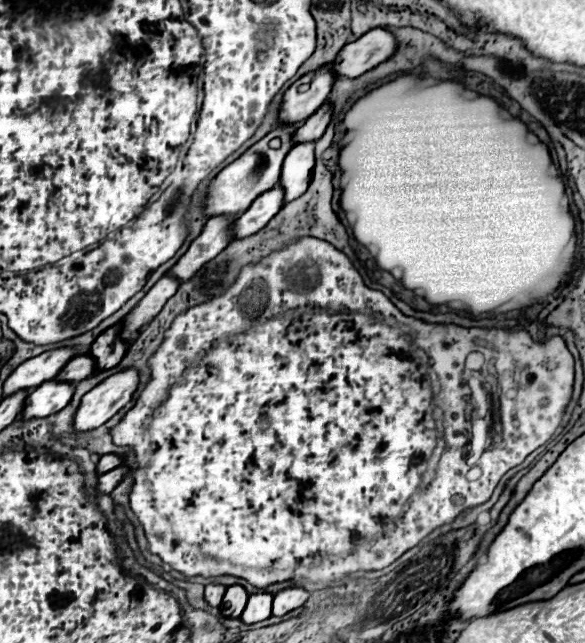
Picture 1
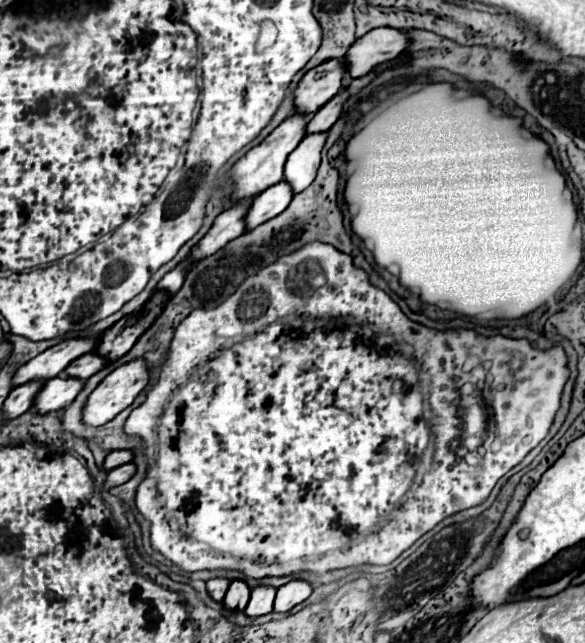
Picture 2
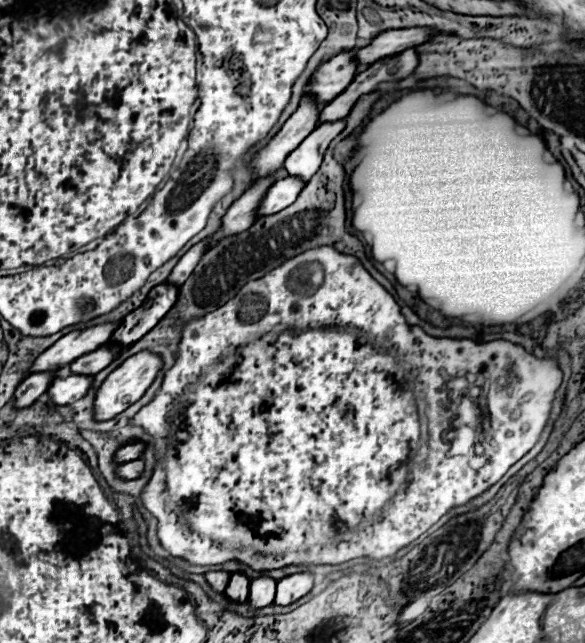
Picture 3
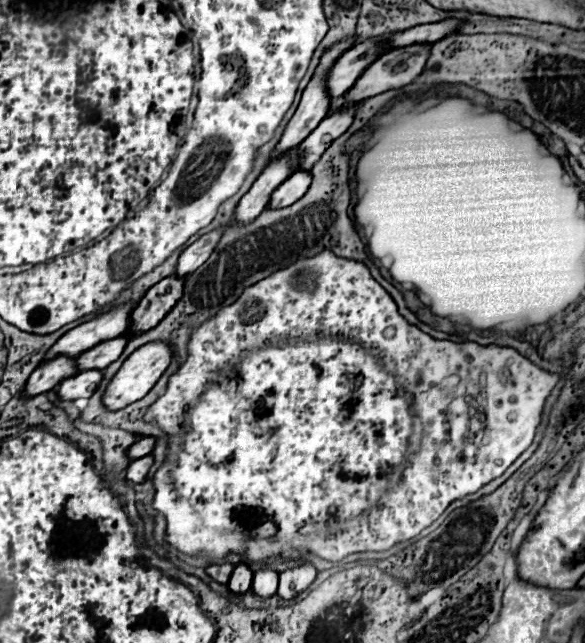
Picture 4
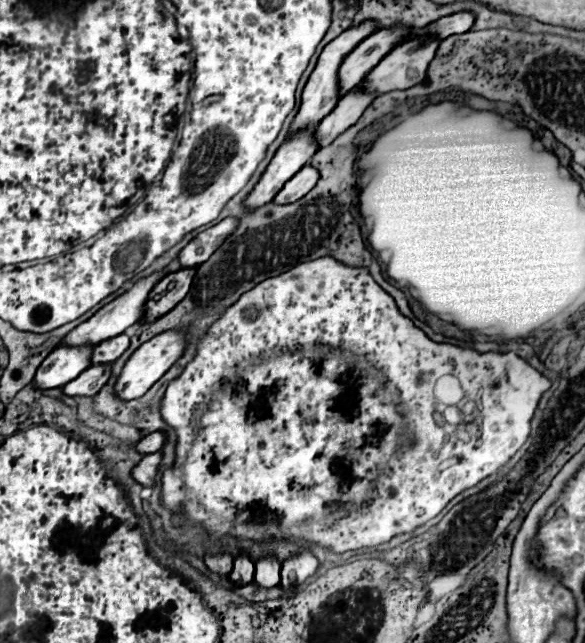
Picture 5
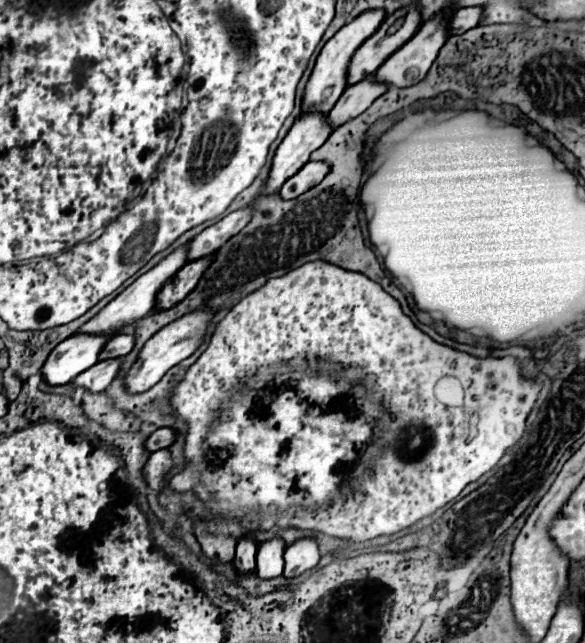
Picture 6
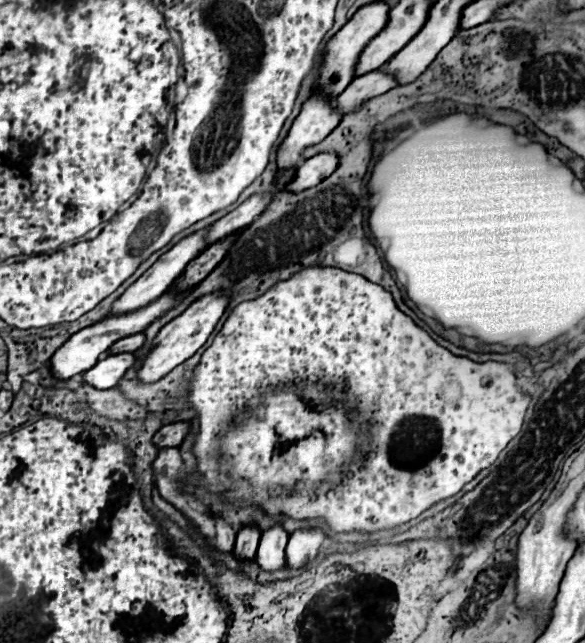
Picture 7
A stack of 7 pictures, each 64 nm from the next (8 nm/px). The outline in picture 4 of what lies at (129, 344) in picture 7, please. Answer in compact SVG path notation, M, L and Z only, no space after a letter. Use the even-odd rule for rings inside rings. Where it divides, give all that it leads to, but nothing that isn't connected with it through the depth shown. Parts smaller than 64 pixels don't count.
M120 336L120 338L114 338L112 342L102 342L100 346L94 346L92 350L80 354L78 368L82 372L84 370L94 370L94 368L102 370L122 354L126 344L128 344L128 336Z

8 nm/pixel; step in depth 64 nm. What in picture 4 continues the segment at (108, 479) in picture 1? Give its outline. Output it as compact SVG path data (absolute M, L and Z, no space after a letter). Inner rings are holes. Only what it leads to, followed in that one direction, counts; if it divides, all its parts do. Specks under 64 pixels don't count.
M144 456L144 458L140 458L140 460L134 460L134 462L126 468L128 480L132 480L132 482L136 482L136 484L144 482L152 464L154 464L154 458L152 458L152 456Z

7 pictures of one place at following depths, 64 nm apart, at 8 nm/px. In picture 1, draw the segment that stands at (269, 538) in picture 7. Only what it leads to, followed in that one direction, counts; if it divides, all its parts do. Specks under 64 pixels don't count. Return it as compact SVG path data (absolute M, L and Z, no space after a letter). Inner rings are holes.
M270 592L250 594L248 604L246 604L240 618L244 624L254 624L254 622L266 620L270 616L270 610L272 610L272 594Z

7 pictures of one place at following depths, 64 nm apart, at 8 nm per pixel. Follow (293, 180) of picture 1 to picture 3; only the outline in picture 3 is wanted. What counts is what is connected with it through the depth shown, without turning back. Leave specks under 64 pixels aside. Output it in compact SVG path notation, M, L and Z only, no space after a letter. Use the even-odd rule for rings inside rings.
M346 120L326 122L320 124L308 138L304 138L304 142L292 154L288 154L284 162L284 170L288 172L288 176L298 176L304 182L308 182L322 164L324 150L344 130L344 126Z

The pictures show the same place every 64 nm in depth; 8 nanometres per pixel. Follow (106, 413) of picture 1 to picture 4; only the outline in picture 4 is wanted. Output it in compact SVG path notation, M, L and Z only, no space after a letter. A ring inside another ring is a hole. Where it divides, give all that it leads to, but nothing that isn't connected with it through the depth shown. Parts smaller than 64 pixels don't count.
M156 340L148 342L146 346L140 346L136 352L128 356L128 360L122 364L122 368L116 372L116 376L110 380L106 394L104 394L104 404L108 410L120 410L148 394L148 390L156 384L156 380L164 374L164 370L170 366L172 360L172 346L170 342Z

